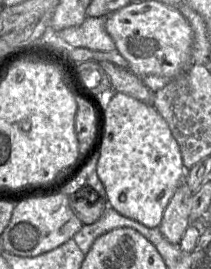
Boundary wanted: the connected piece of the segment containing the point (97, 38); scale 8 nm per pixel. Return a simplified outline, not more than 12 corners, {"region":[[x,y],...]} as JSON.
{"region":[[86,17],[57,32],[74,47],[116,51],[107,17]]}

